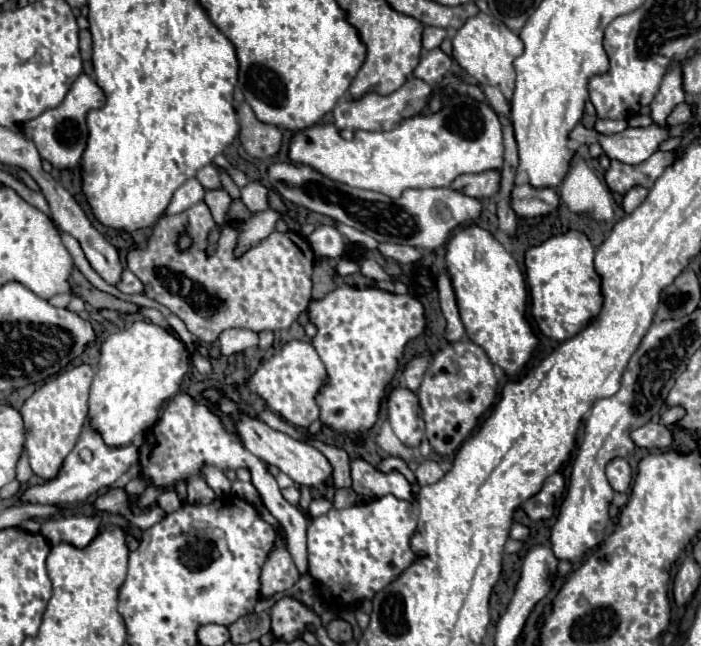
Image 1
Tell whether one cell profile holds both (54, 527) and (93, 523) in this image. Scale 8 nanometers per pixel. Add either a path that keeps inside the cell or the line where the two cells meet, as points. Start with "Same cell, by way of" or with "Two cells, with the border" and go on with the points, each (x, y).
Same cell, by way of (78, 521)

